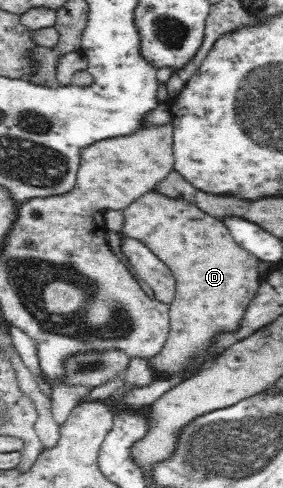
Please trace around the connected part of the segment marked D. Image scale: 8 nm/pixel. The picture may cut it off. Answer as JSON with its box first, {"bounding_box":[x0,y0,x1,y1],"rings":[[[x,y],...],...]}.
{"bounding_box":[120,191,261,377],"rings":[[[152,191],[120,212],[124,216],[120,234],[144,242],[171,269],[175,279],[175,296],[172,303],[169,303],[170,333],[162,351],[149,360],[149,368],[159,377],[174,377],[174,373],[197,365],[198,370],[192,370],[189,375],[194,377],[200,369],[214,361],[214,356],[210,356],[214,335],[240,329],[240,321],[261,282],[257,270],[259,259],[236,243],[222,220],[200,211],[190,202],[168,198]]]}

